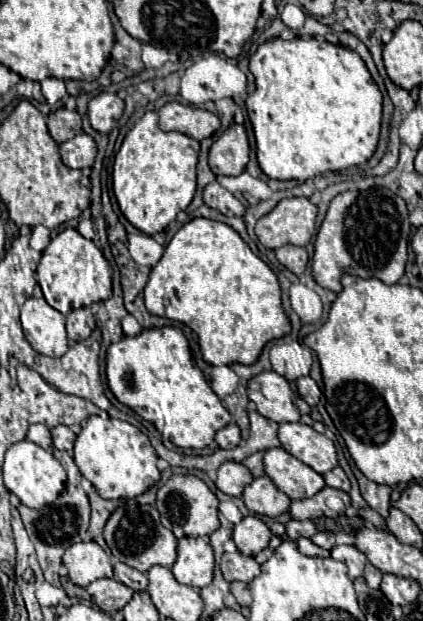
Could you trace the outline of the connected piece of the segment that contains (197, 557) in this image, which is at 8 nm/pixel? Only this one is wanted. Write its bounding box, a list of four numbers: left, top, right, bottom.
[173,538,213,588]

